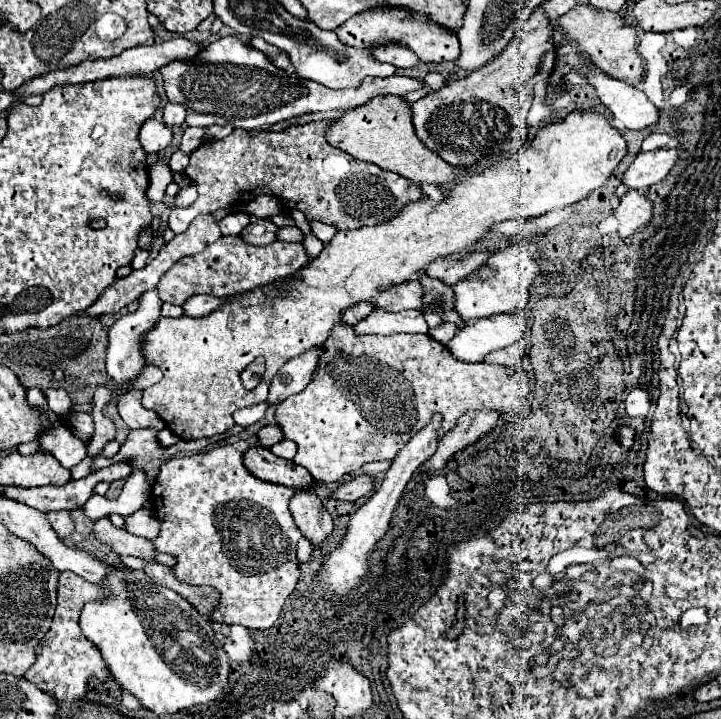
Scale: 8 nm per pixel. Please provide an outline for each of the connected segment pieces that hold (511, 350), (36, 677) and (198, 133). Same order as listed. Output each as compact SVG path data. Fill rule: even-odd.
M519 340L515 344L511 344L509 348L503 348L503 350L495 350L487 356L487 362L495 362L495 364L505 364L509 368L515 368L519 364L519 358L525 350L525 340Z
M73 572L59 574L57 586L57 608L51 620L51 628L45 638L37 646L37 660L35 664L23 674L25 680L35 684L39 690L55 696L59 702L77 702L87 696L89 682L95 678L97 682L107 682L107 662L103 660L101 652L91 644L79 628L79 614L87 602L99 602L109 598L111 594L95 584L85 582L81 576Z
M193 126L193 128L187 128L185 134L183 134L183 142L181 142L181 150L185 154L191 154L195 148L199 148L201 144L201 138L205 134L207 128L201 128L201 126Z

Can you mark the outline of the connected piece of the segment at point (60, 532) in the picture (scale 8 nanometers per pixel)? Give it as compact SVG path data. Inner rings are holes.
M49 512L47 518L53 524L59 538L65 538L65 536L69 536L73 532L73 520L71 520L69 512Z

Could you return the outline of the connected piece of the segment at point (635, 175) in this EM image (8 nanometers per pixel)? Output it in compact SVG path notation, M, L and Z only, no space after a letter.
M659 148L653 152L639 152L635 162L623 174L623 182L629 188L641 190L645 186L653 186L669 174L669 170L679 160L675 148Z

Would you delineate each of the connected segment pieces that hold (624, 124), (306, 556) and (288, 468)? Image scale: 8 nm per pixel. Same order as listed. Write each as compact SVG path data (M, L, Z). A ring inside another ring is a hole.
M581 48L577 52L583 62L583 76L595 86L599 100L611 112L619 128L645 130L659 124L659 110L641 90L609 78L601 68L595 68L595 64L591 64L587 52Z
M301 537L301 539L298 542L298 548L297 548L297 558L299 562L301 563L308 562L310 559L312 550L313 550L313 547L309 542L309 540Z
M251 448L243 458L247 470L267 482L283 484L289 488L313 488L315 478L303 466L275 456L269 448Z

